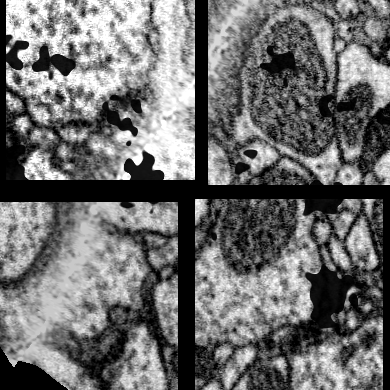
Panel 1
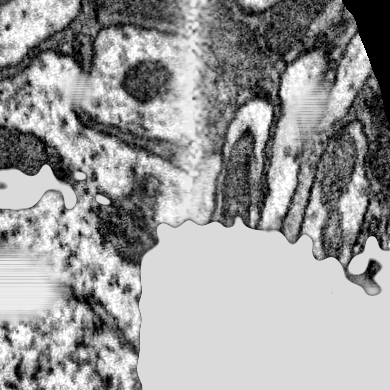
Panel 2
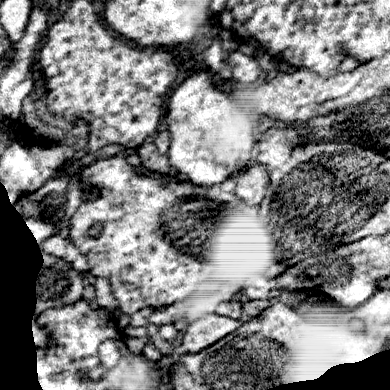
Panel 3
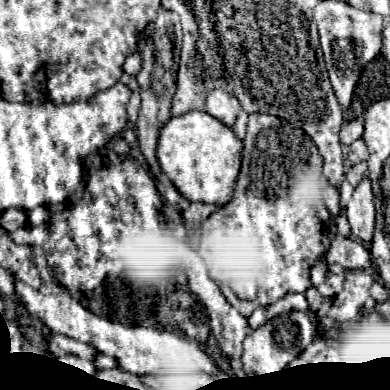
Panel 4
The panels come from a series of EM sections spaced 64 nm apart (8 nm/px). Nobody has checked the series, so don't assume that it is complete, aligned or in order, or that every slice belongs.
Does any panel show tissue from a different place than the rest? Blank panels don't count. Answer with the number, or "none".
2

